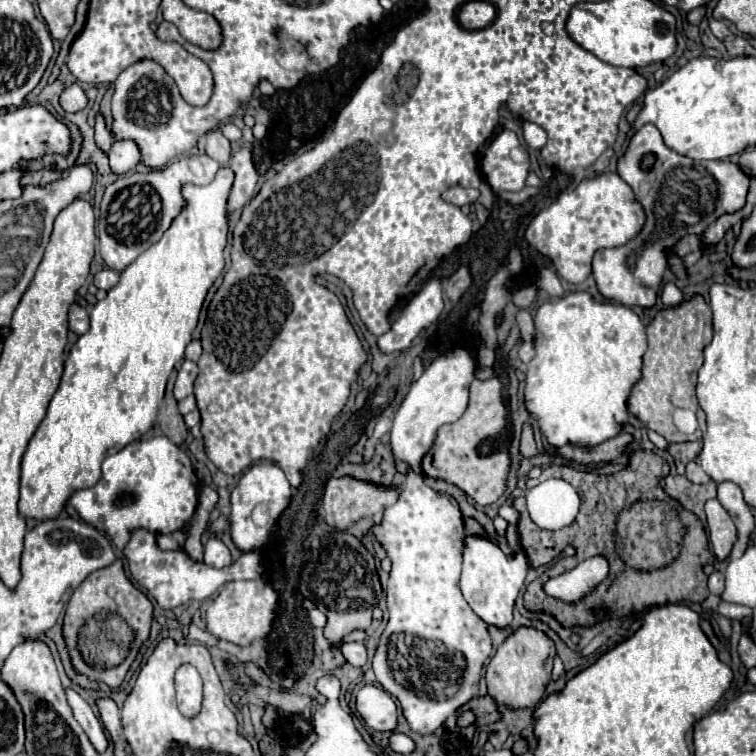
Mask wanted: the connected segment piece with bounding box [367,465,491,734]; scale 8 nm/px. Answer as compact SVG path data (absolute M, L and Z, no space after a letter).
M407 465L407 476L401 496L395 506L385 508L379 524L367 530L367 538L377 540L391 560L391 574L387 586L389 622L381 634L381 642L373 656L373 672L377 682L399 700L403 714L417 734L435 732L457 708L479 694L479 676L485 660L491 654L491 634L485 620L481 620L465 602L459 590L461 554L463 554L463 516L445 494L429 488L421 474Z

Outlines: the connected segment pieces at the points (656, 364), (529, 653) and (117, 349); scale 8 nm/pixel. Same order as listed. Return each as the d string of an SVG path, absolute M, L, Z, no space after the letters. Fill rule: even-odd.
M701 294L685 296L685 300L679 306L659 310L655 314L655 318L647 324L649 350L643 356L641 380L633 386L633 392L629 394L629 400L627 400L627 408L649 430L655 430L667 442L697 440L697 438L701 438L701 434L705 430L705 422L703 422L705 414L697 404L695 386L697 386L697 370L703 364L703 348L711 342L711 336L713 336L711 308L703 300ZM675 408L697 410L699 430L693 436L681 434L675 428L675 424L671 420L671 412Z
M531 626L517 628L511 636L505 638L505 642L497 648L495 656L491 658L487 666L487 688L489 694L499 702L507 704L509 708L533 708L543 700L545 686L551 680L551 668L553 668L553 654L555 644L551 638Z
M223 166L219 168L215 180L207 186L195 186L195 184L185 184L185 188L181 188L181 194L185 196L185 208L181 210L181 216L177 216L177 220L173 220L173 224L169 226L169 230L163 234L163 238L153 244L151 248L147 248L143 254L139 254L123 272L121 272L121 278L117 282L117 286L113 286L105 300L99 300L93 310L91 310L91 328L79 336L79 340L73 344L69 354L64 361L63 376L61 376L61 382L59 382L59 388L53 396L53 400L49 402L49 408L47 408L47 416L43 418L43 422L39 424L37 432L33 434L31 442L29 442L29 448L27 452L23 454L23 462L21 462L21 500L19 500L19 510L25 518L37 518L37 520L45 520L45 518L55 518L61 508L65 506L65 502L69 500L69 496L75 492L75 490L81 490L81 488L89 488L93 486L101 476L101 462L105 456L113 454L113 452L119 452L121 448L125 448L125 444L137 440L139 436L143 436L151 426L153 426L153 420L157 418L157 410L159 410L159 402L163 400L165 396L165 384L167 384L167 378L169 374L173 372L175 364L179 360L183 360L183 352L185 352L185 346L189 344L191 340L191 334L197 326L197 320L199 320L199 312L201 312L201 306L203 306L203 300L209 292L209 288L213 286L215 278L223 272L223 266L225 266L225 256L223 256L223 250L225 250L225 244L227 244L227 198L229 198L229 190L231 190L231 184L233 184L233 170L229 166Z

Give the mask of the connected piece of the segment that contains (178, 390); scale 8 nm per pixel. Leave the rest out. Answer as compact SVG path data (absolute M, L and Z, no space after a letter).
M183 360L177 380L175 380L175 398L183 400L193 392L193 382L197 378L197 364L191 360Z

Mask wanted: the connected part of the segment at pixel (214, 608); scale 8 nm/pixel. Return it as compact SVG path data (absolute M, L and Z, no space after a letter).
M235 580L221 588L217 598L205 612L207 632L219 640L227 640L239 646L249 646L257 638L267 638L273 628L273 612L277 612L279 594L261 580Z

